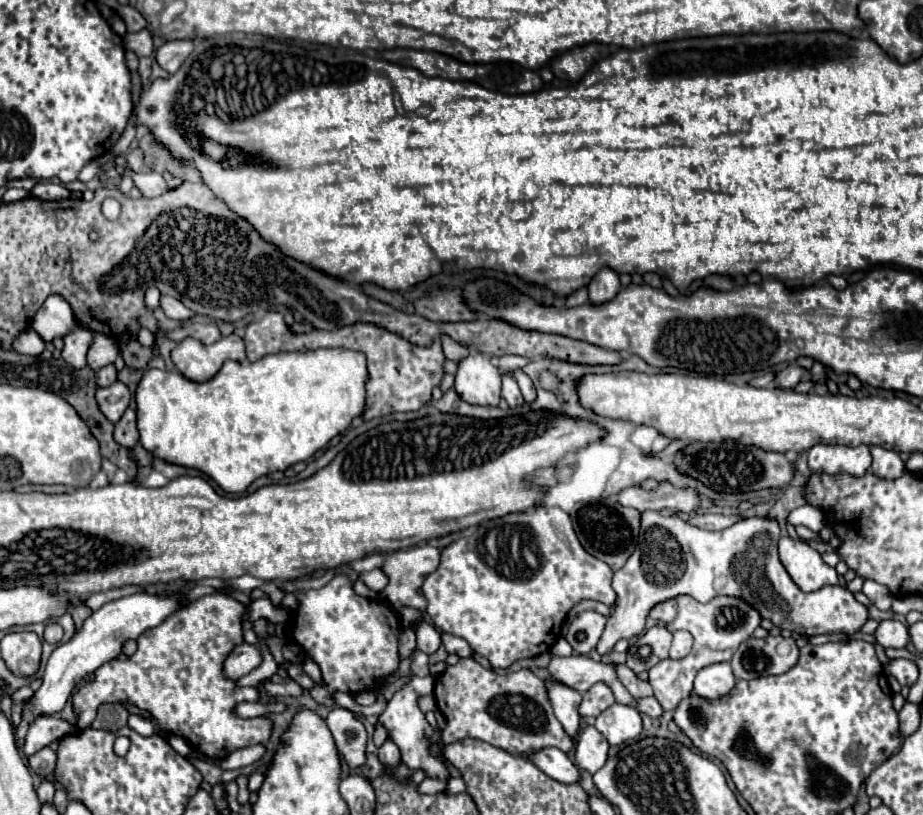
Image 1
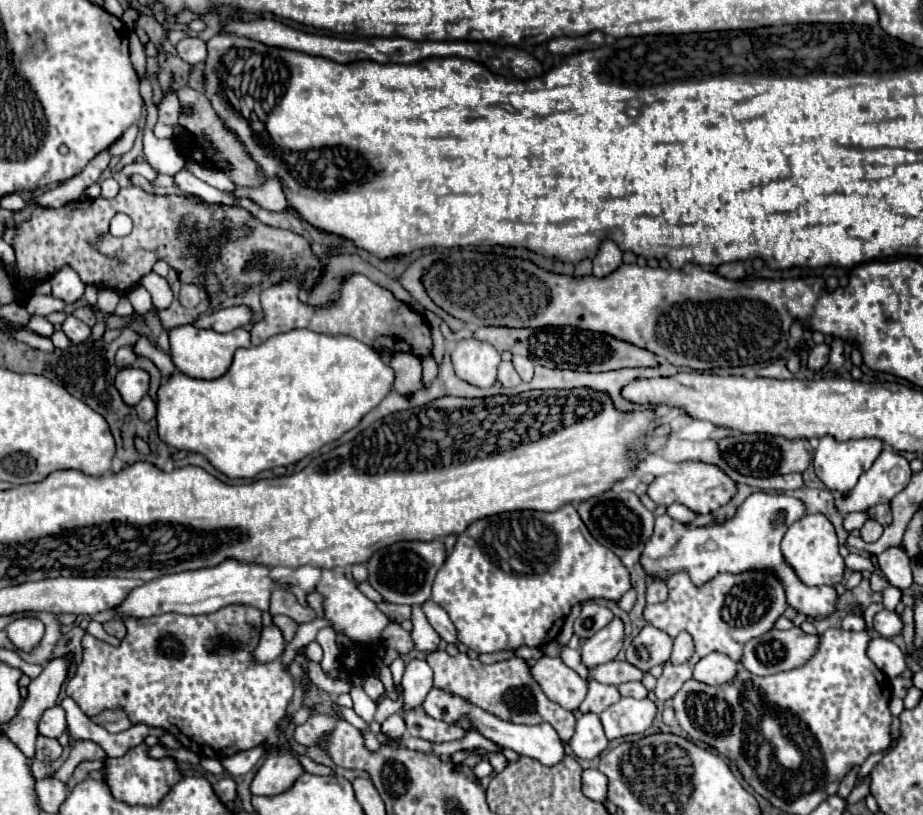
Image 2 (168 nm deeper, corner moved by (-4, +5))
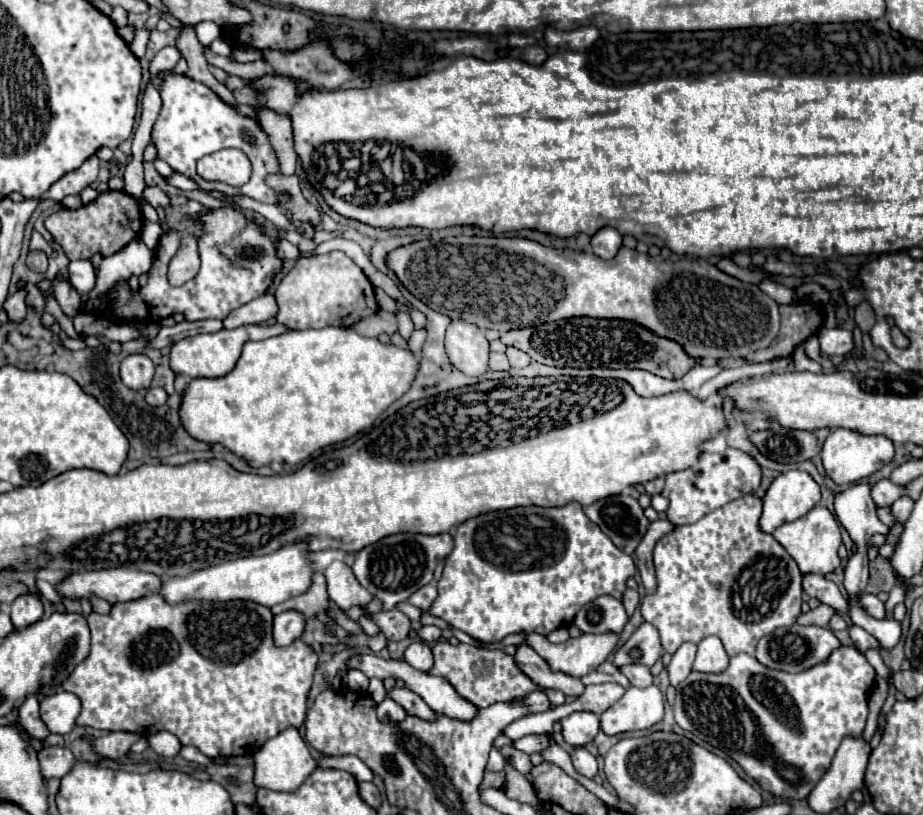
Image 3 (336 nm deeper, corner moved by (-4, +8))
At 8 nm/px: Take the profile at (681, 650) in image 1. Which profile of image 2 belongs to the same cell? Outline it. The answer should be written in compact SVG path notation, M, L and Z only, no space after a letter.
M681 632L673 642L673 652L669 662L671 664L685 664L693 656L693 638L687 632Z

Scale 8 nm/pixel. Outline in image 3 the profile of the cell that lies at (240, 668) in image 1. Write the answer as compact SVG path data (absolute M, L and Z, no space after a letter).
M285 611L273 619L273 643L287 647L305 631L305 619L299 611Z

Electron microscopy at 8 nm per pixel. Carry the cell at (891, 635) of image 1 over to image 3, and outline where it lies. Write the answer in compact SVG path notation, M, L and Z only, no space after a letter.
M863 593L861 599L859 599L859 605L861 605L871 617L875 617L875 619L887 619L887 615L885 615L885 605L883 605L875 595Z

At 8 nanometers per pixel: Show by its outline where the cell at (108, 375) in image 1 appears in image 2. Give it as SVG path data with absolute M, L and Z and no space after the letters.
M123 346L123 348L119 348L119 352L117 352L117 356L115 356L117 366L121 366L121 368L131 366L131 364L135 362L135 358L137 358L137 354L133 352L133 346Z

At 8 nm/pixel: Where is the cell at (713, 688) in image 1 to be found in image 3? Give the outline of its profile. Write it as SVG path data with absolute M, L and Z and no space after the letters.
M705 637L699 643L697 659L693 663L693 671L699 673L719 673L725 671L729 663L729 655L719 637Z

